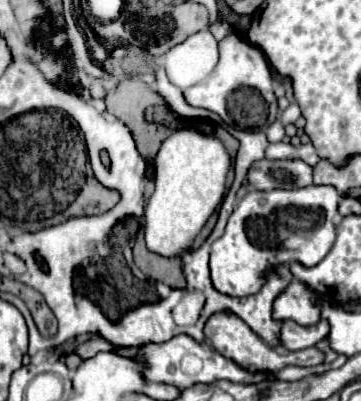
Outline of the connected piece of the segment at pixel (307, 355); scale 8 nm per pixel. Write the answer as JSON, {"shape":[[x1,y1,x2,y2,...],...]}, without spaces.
{"shape":[[215,314,207,320,205,324,205,338,207,344,211,348,215,348,219,354,227,356,229,360,237,362,241,368,245,368,249,374,261,374,261,372,277,372,289,364,295,366,315,366,315,364,323,364,325,354,323,350,319,350,317,346,313,348,305,348,299,352,281,352,275,348,269,348,257,334,251,332,251,328,247,328,247,324,243,320,239,320,235,314]]}

